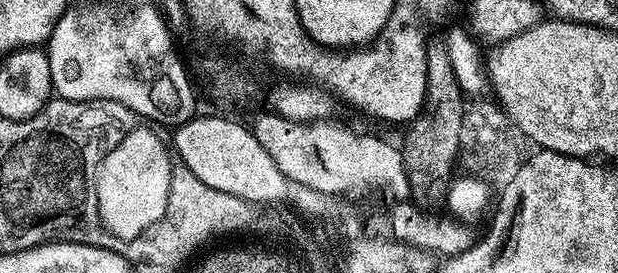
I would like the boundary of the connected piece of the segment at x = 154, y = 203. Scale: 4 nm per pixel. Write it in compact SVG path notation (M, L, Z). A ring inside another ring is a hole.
M135 126L97 166L99 217L116 241L130 242L162 218L173 175L171 154L170 158L162 140L151 129Z

